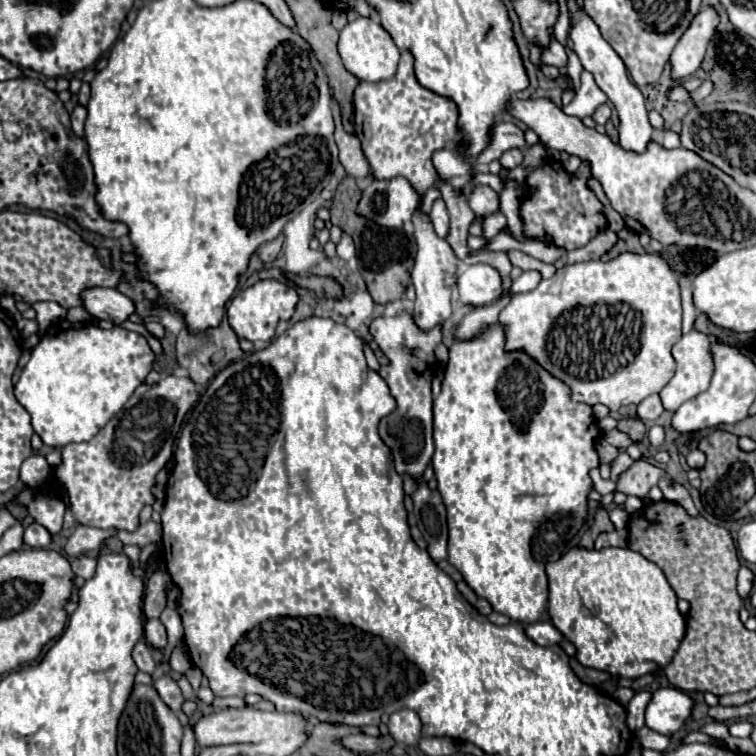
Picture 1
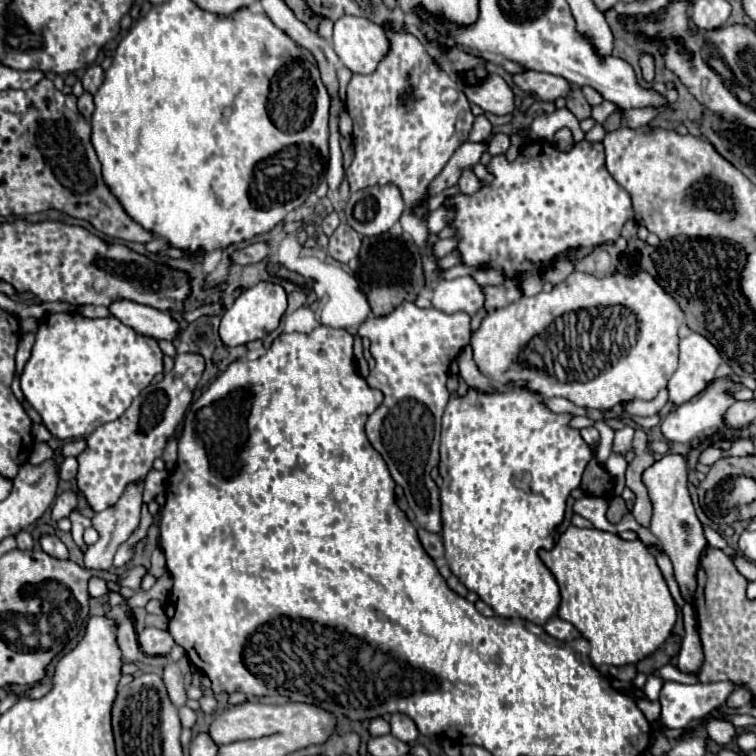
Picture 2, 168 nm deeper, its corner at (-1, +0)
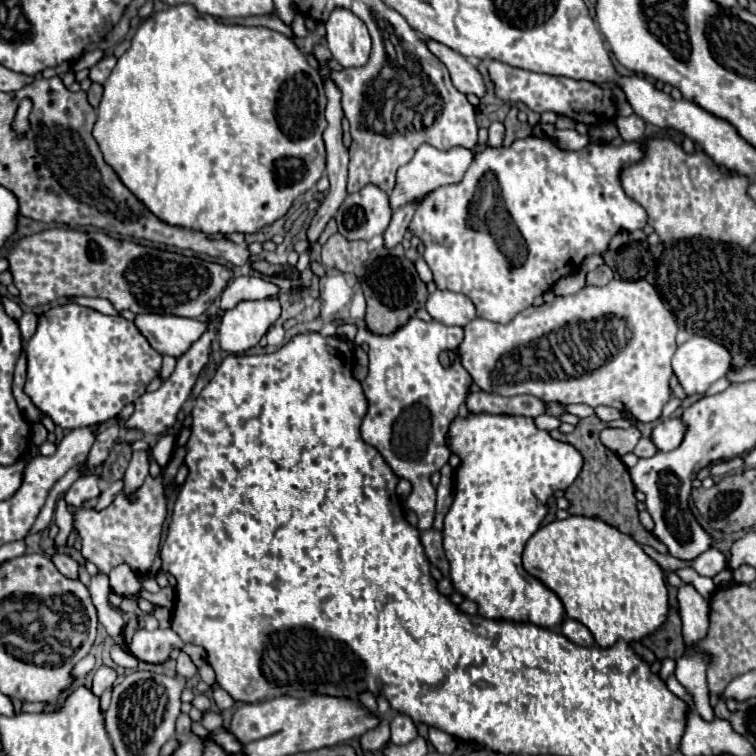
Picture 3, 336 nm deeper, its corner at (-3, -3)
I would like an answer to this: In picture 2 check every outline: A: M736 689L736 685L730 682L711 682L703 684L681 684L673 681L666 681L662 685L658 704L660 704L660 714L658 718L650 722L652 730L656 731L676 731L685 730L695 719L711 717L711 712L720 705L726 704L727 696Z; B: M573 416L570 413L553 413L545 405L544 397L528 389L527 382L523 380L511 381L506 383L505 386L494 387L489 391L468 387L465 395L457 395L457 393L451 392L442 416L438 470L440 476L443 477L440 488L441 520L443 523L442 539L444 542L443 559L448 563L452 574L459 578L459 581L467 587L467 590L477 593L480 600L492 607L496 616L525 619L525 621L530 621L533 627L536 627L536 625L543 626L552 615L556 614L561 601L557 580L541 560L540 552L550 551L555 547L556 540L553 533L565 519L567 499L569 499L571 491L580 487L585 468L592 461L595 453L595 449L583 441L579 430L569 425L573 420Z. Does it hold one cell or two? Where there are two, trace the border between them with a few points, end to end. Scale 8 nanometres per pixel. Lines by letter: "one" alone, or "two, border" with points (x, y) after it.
A: one
B: one

